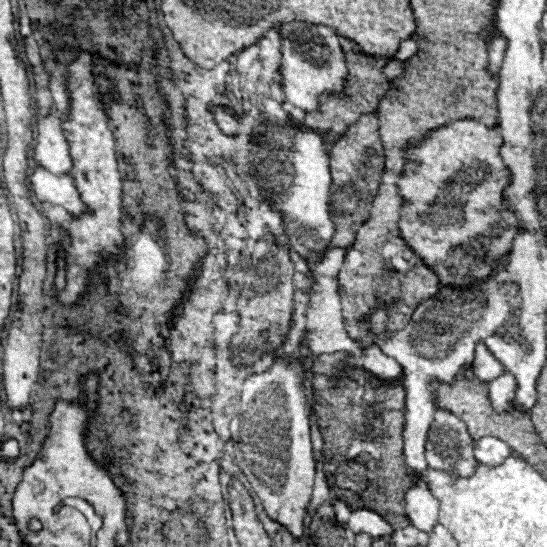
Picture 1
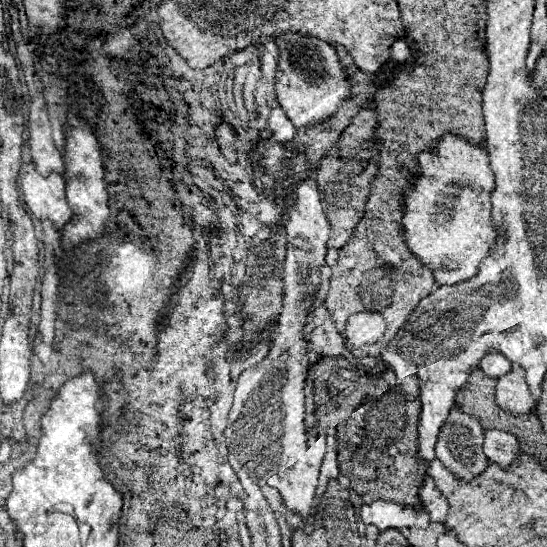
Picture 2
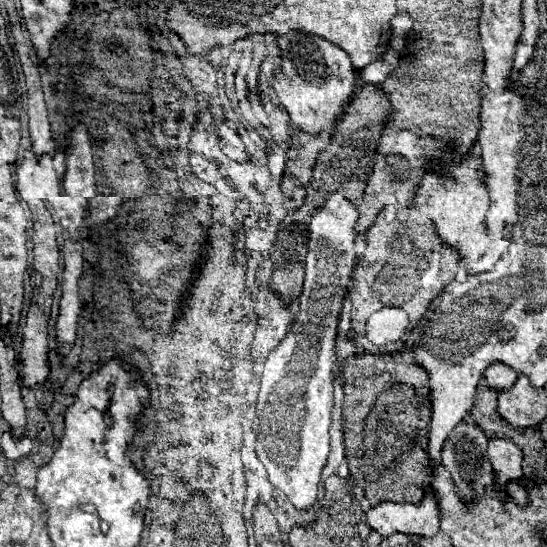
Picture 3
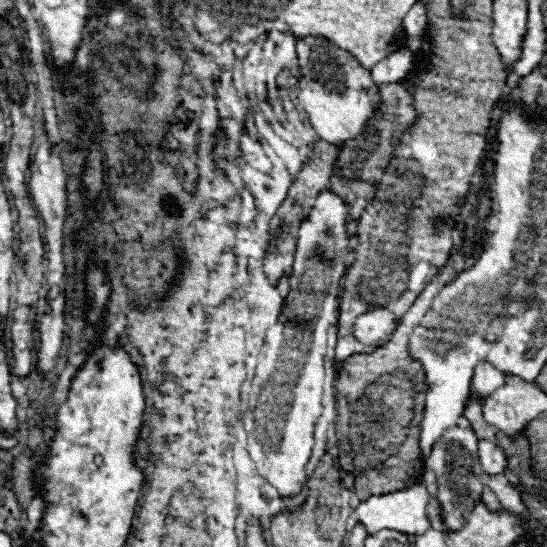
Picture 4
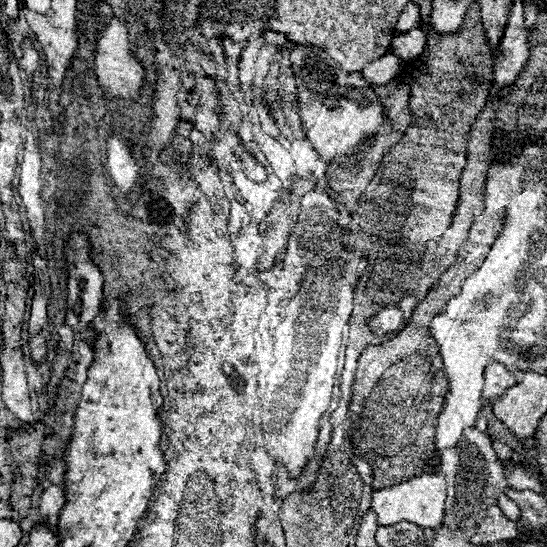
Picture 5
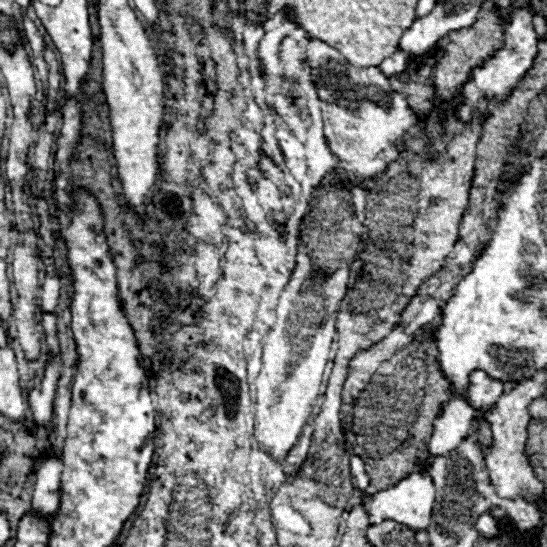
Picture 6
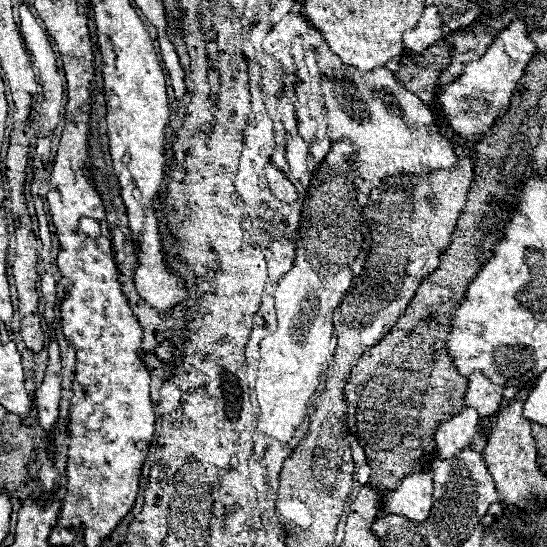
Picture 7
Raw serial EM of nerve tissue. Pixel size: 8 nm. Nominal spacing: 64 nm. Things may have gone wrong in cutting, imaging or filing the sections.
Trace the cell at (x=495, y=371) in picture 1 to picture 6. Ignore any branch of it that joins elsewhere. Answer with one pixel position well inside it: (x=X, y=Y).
(x=484, y=391)

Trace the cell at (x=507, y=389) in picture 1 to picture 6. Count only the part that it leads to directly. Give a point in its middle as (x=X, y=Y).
(x=511, y=473)

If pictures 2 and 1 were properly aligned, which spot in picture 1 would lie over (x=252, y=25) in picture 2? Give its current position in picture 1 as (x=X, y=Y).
(x=261, y=19)

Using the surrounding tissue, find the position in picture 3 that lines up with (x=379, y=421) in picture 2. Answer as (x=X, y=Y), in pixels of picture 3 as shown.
(x=383, y=428)

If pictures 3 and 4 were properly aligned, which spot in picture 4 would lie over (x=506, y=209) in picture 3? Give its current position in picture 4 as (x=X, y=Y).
(x=519, y=210)

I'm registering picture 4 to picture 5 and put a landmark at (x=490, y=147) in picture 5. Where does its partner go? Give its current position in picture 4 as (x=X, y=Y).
(x=502, y=143)

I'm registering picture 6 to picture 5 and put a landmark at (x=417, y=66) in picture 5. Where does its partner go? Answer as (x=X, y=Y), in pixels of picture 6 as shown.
(x=429, y=62)

